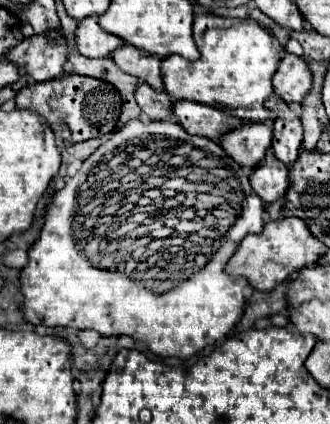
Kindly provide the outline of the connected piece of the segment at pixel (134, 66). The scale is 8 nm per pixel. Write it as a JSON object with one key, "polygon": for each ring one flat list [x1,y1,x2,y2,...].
{"polygon":[[122,45,120,49,112,51,112,61,120,67,120,71,134,75,138,81,148,83,156,91,164,91,162,73,160,73,160,59,154,55,140,55,136,47]]}

